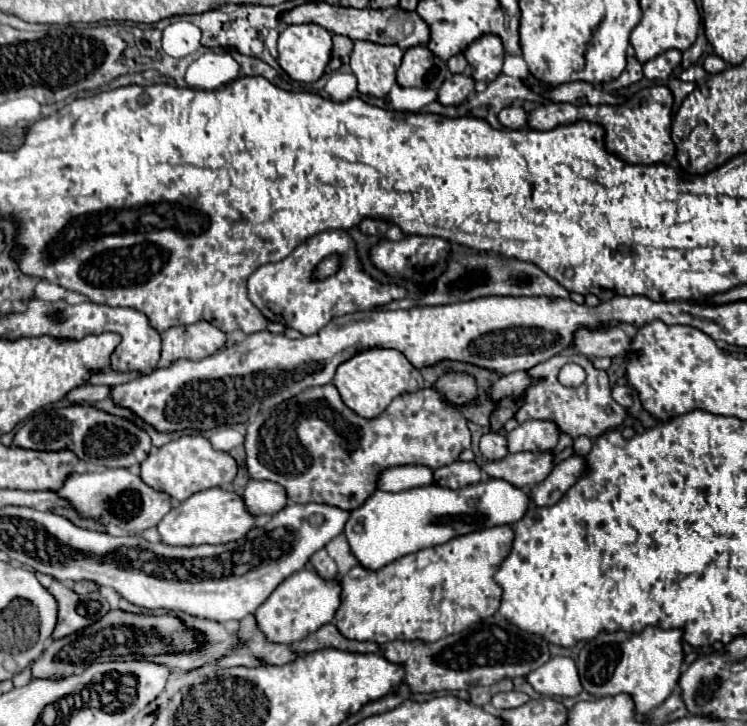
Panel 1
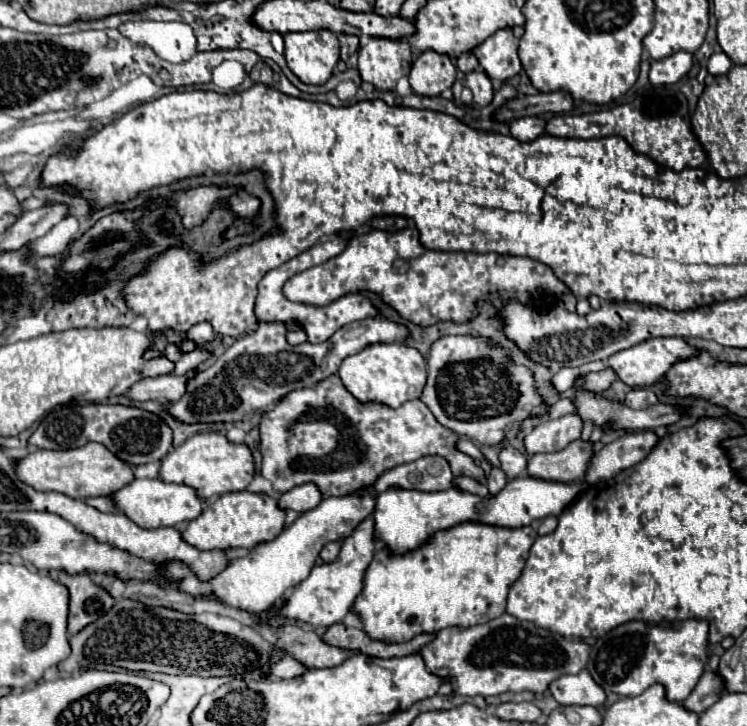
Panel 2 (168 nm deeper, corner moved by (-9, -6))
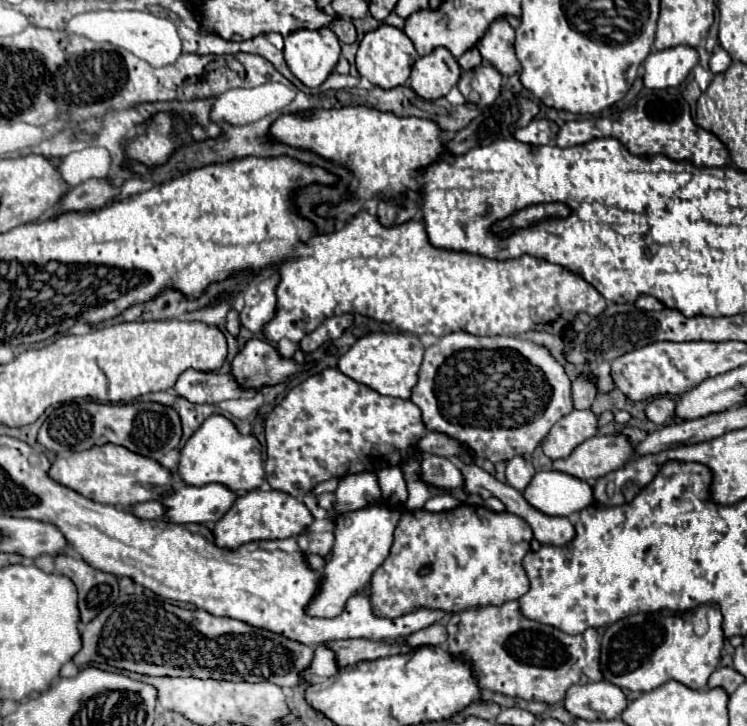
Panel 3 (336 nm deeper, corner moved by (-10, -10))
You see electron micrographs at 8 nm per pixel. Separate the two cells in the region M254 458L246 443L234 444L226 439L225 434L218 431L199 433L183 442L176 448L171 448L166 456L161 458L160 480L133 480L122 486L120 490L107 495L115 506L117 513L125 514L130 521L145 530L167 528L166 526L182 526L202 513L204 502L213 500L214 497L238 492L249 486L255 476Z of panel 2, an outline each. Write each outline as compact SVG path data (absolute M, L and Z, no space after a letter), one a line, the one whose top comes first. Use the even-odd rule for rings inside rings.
M208 431L188 438L161 458L160 480L190 486L196 490L198 498L209 502L221 494L246 489L255 476L254 465L252 452L246 443L234 444L226 439L225 434Z
M133 480L120 490L107 495L117 513L125 514L130 521L145 530L182 526L202 513L204 501L198 498L196 490L182 484L166 483L162 480Z

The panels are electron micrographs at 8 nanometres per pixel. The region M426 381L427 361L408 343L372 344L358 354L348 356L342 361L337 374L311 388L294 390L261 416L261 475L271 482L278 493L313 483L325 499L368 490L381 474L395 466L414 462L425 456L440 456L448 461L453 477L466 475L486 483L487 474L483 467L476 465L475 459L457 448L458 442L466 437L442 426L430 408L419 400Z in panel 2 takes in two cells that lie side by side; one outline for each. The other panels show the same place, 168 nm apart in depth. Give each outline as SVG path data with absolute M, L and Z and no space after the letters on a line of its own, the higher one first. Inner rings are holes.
M408 343L372 344L342 361L337 376L358 402L374 402L395 409L404 402L420 399L427 381L427 361Z
M337 374L329 376L311 388L294 390L264 412L261 419L259 423L261 475L271 482L278 493L313 483L320 490L323 499L350 496L373 487L381 474L395 466L414 462L425 456L440 456L446 459L453 477L466 475L477 478L479 482L487 482L487 474L483 471L483 467L476 465L475 459L457 448L458 442L466 437L459 436L453 430L442 426L422 400L410 400L395 409L374 402L363 404L346 390Z

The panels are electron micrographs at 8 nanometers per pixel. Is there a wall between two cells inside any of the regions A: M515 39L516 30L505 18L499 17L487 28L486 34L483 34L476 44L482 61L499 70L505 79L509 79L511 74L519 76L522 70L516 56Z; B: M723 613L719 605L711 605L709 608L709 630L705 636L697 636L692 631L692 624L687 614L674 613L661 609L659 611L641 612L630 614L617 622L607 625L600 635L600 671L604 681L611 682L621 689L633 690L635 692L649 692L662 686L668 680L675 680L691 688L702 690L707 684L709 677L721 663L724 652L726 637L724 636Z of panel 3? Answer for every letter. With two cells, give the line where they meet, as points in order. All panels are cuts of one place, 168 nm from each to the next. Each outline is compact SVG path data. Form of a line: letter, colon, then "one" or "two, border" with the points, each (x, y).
A: one
B: one

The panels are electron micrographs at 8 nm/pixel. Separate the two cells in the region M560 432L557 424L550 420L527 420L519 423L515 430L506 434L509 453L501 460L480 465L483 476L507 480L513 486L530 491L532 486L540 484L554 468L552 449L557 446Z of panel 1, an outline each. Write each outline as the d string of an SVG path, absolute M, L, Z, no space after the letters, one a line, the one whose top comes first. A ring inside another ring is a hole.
M527 420L506 434L509 453L546 452L557 446L560 432L550 420Z
M553 452L507 453L501 460L480 465L483 476L507 480L513 486L530 491L532 486L540 484L554 468Z

